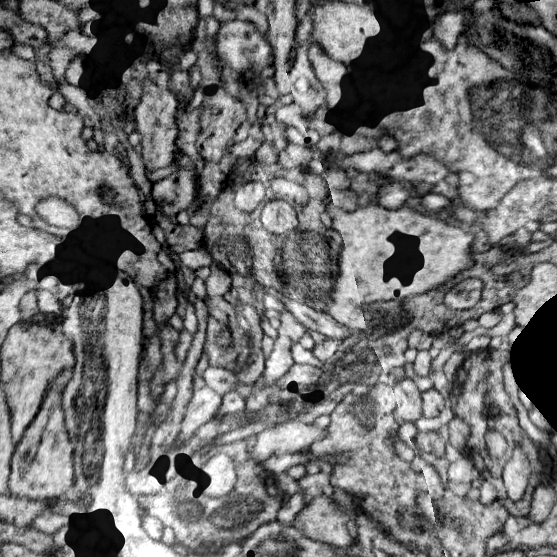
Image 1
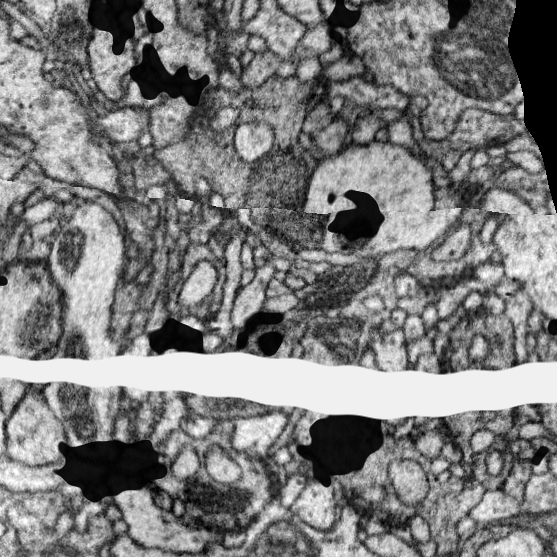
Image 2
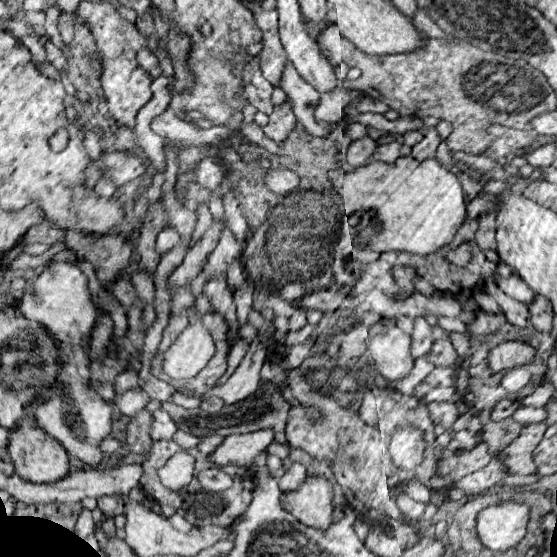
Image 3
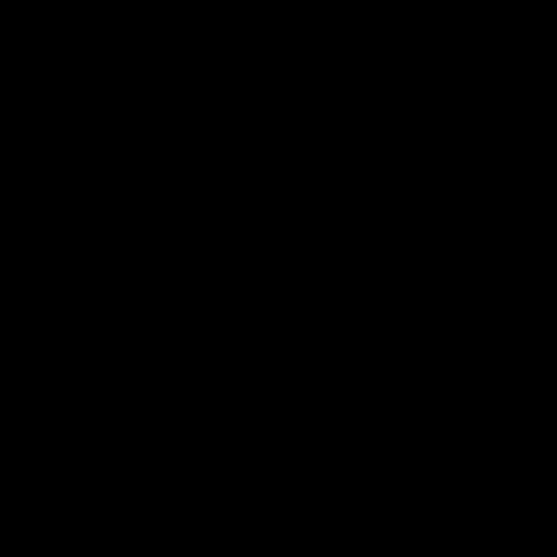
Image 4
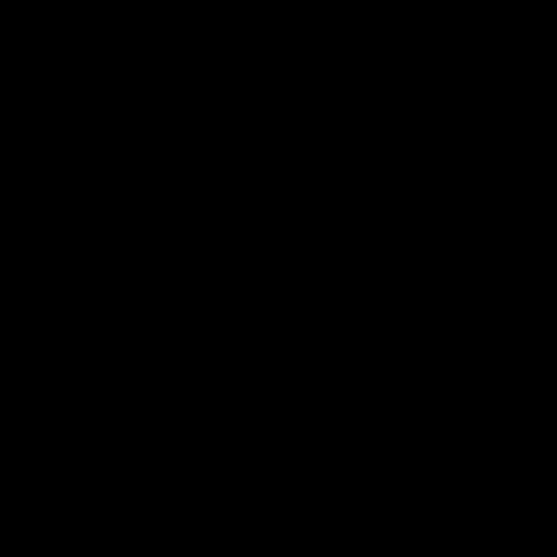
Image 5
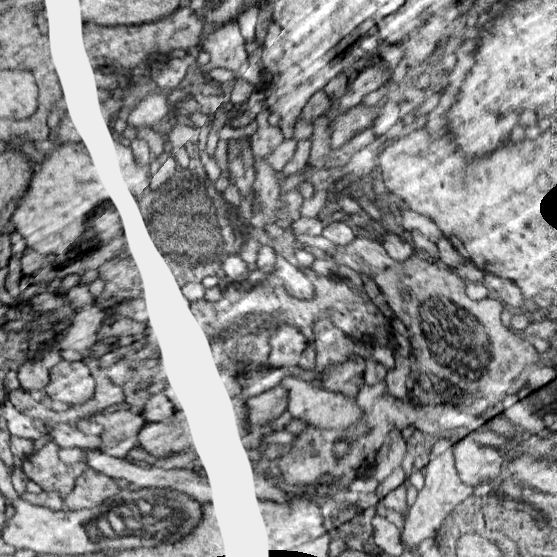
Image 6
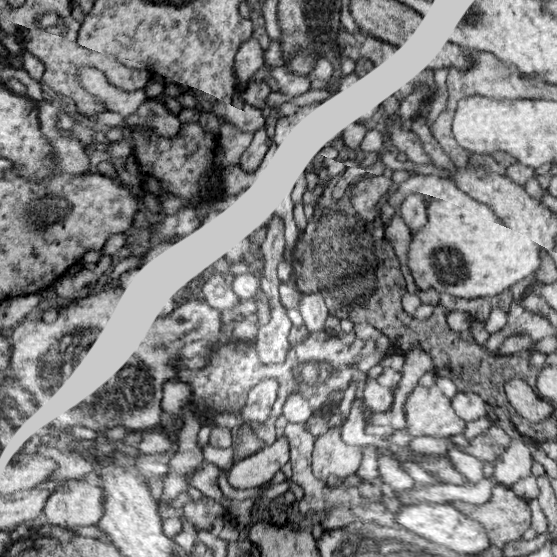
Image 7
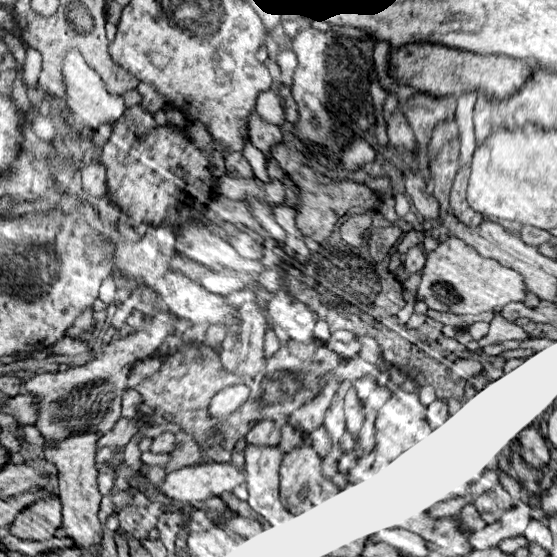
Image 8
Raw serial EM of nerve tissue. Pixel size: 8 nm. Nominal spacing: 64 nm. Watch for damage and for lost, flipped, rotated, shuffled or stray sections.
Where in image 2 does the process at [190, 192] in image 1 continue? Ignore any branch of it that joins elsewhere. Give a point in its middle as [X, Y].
[122, 126]

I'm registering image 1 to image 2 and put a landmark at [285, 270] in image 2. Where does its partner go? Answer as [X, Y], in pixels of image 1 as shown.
[310, 336]

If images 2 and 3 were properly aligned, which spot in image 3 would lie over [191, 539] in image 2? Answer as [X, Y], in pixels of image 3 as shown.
[185, 544]

